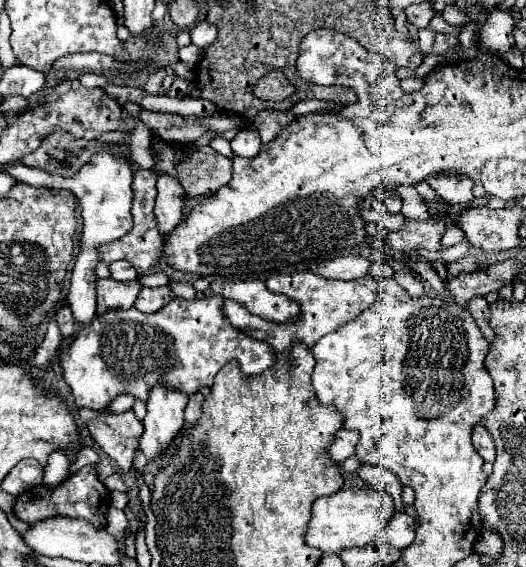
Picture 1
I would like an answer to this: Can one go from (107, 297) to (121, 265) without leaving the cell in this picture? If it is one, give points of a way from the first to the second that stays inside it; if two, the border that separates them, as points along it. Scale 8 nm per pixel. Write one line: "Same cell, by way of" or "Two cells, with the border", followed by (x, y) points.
Two cells, with the border (110, 277), (113, 278), (113, 281), (118, 282), (138, 280)

